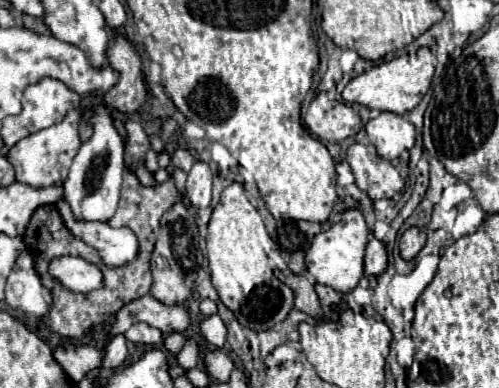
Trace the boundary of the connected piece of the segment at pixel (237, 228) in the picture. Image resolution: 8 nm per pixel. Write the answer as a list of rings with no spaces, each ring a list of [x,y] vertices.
[[[241,184],[223,190],[219,204],[213,208],[207,230],[207,252],[211,268],[211,284],[221,302],[235,314],[237,322],[249,330],[263,332],[281,324],[293,308],[293,290],[275,278],[275,269],[286,269],[279,248],[267,234],[261,214],[251,206]]]

